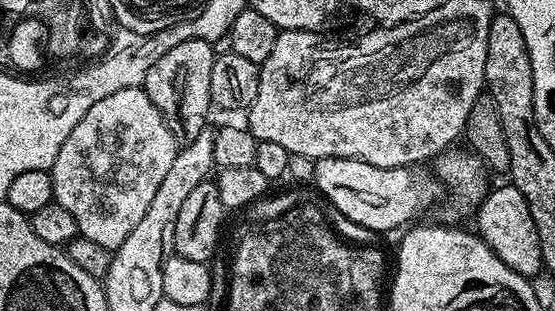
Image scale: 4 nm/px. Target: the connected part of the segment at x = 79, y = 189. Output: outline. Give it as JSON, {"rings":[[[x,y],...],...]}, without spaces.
{"rings":[[[142,86],[120,88],[120,92],[112,92],[112,96],[104,96],[104,100],[96,100],[96,104],[92,104],[92,108],[88,108],[88,112],[84,112],[80,124],[76,124],[76,128],[72,128],[72,132],[68,132],[68,140],[64,140],[64,144],[60,144],[60,152],[56,152],[54,165],[49,169],[52,188],[54,189],[54,201],[64,208],[68,208],[68,212],[72,212],[81,237],[92,240],[95,244],[100,244],[100,248],[108,248],[111,252],[116,251],[120,248],[120,244],[124,244],[124,240],[128,240],[132,228],[136,228],[136,224],[140,224],[144,212],[148,212],[148,204],[152,204],[152,199],[155,198],[160,184],[164,181],[168,168],[172,168],[172,160],[176,160],[179,149],[179,139],[164,120],[164,116],[156,108],[156,104],[152,104],[152,100],[146,95],[145,89]]]}

